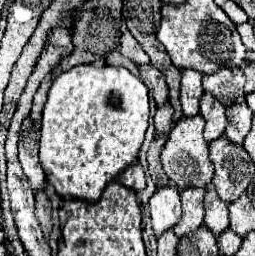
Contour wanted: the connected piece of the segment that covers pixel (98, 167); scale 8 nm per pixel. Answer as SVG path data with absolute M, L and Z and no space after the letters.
M79 65L53 79L47 103L43 107L41 137L39 137L39 161L45 171L47 183L61 197L85 199L95 203L105 185L115 181L123 169L137 161L137 153L143 145L149 119L147 87L139 77L123 67L111 65Z

